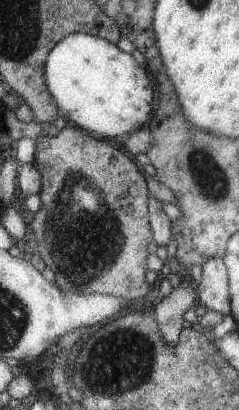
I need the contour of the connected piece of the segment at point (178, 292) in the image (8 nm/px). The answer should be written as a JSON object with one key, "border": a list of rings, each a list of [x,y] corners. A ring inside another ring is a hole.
{"border":[[[194,278],[180,282],[165,298],[155,306],[153,317],[159,326],[160,338],[168,346],[175,346],[182,329],[182,315],[191,307],[196,307]]]}

